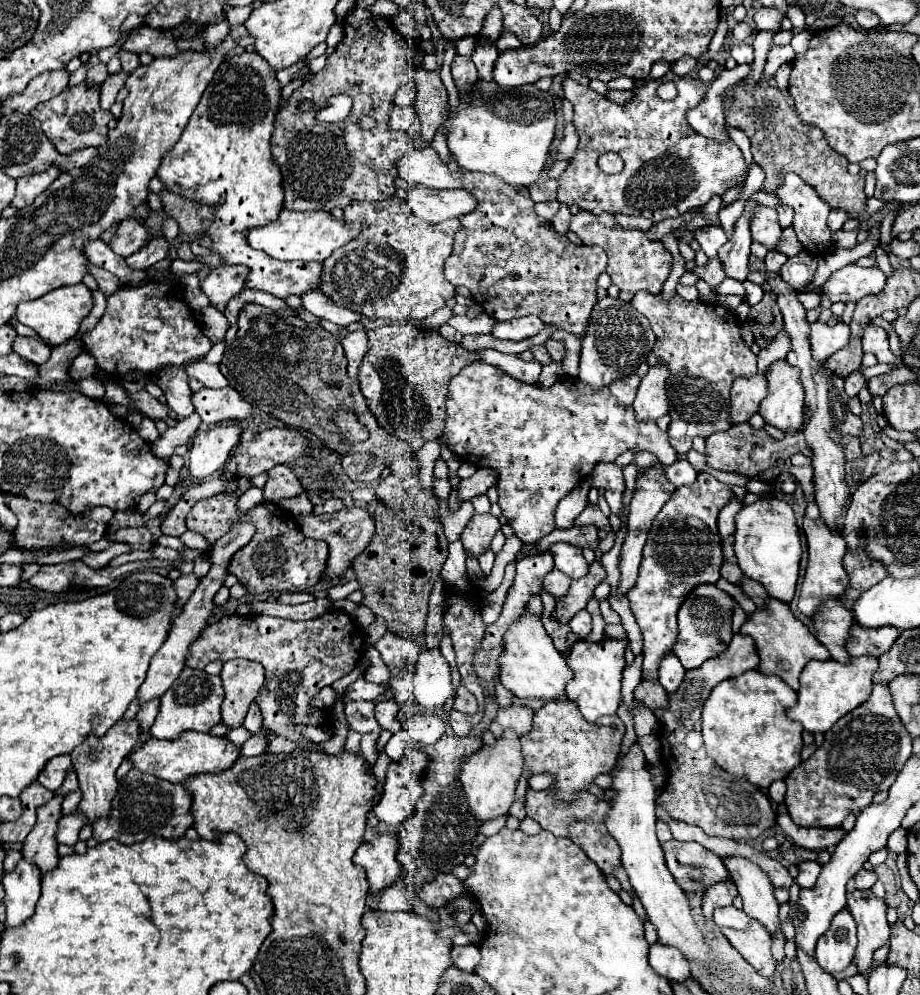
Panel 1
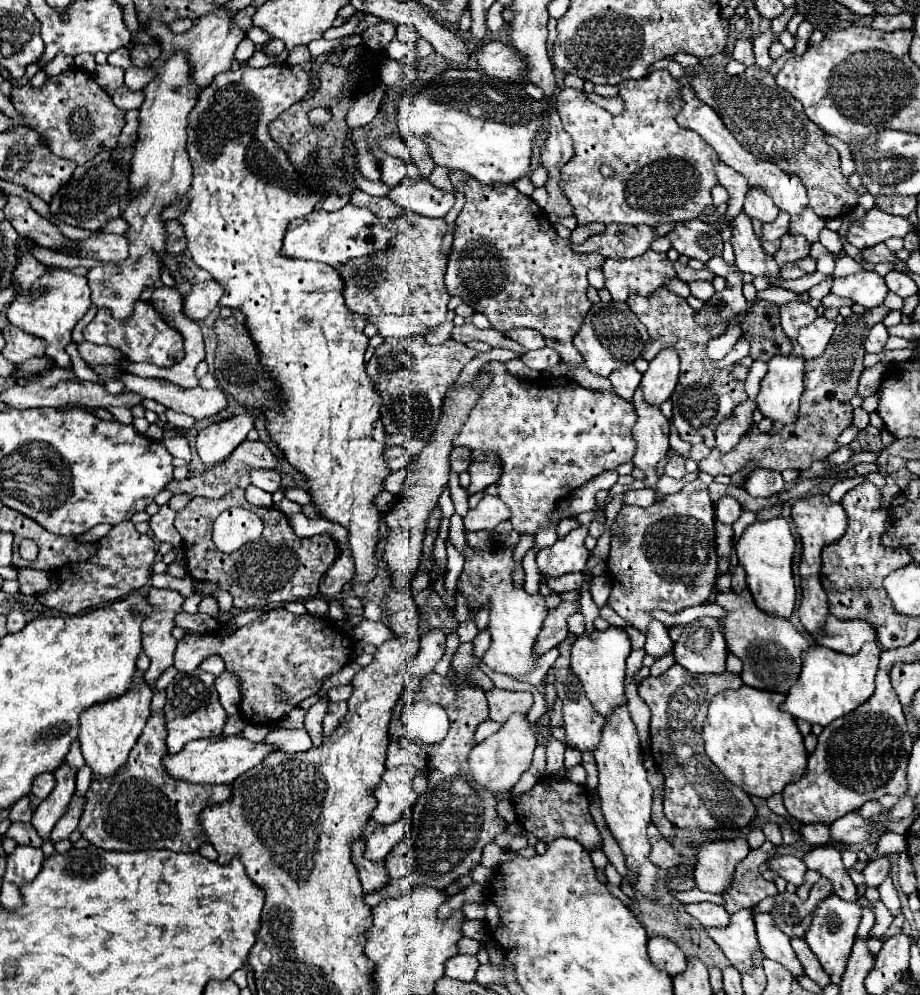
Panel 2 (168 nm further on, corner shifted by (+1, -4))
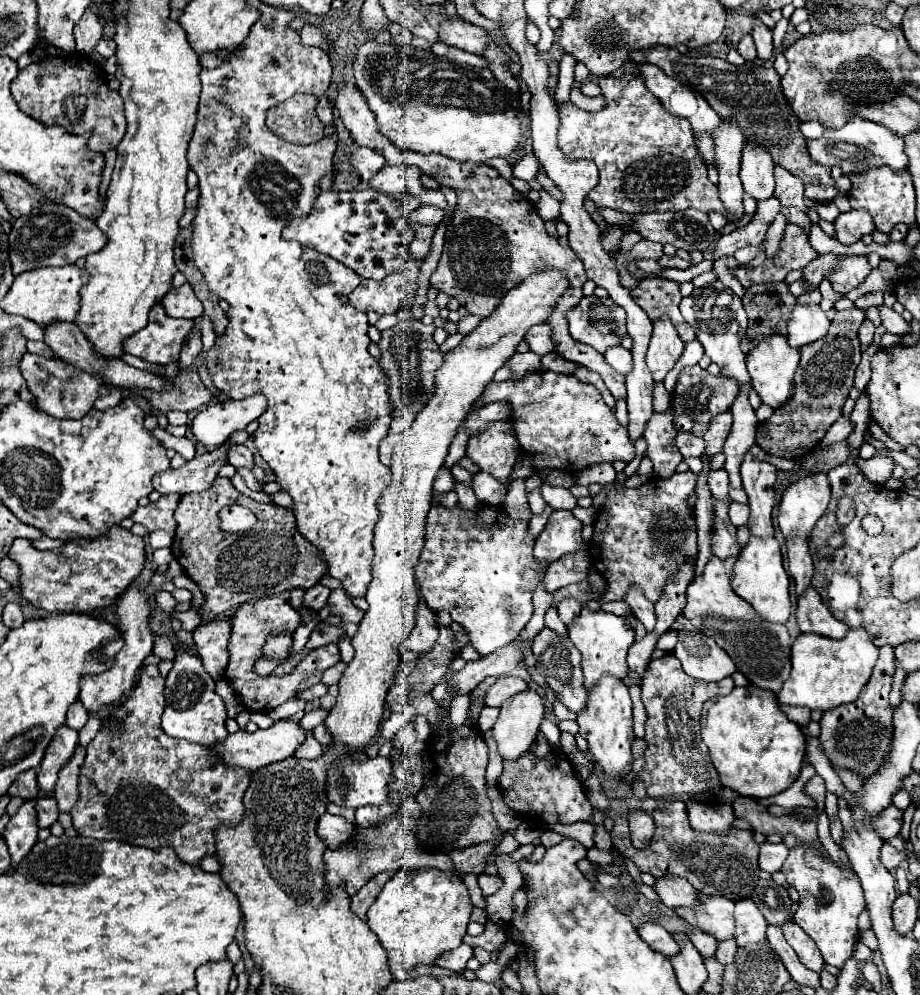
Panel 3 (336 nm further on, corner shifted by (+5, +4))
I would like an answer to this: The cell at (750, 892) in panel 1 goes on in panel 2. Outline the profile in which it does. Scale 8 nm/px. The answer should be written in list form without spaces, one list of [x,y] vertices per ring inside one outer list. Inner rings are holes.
[[[754,912],[752,918],[756,922],[758,942],[760,942],[764,956],[784,964],[794,976],[802,974],[804,970],[802,970],[802,964],[798,962],[798,958],[790,946],[790,938],[782,930],[776,928],[772,914],[770,912]]]

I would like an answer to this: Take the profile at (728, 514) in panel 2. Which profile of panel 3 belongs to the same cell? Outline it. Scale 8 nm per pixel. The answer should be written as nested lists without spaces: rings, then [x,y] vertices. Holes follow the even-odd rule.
[[[724,468],[710,470],[710,474],[708,474],[708,488],[710,488],[712,496],[716,496],[718,500],[730,500],[728,498],[728,474],[726,474]]]

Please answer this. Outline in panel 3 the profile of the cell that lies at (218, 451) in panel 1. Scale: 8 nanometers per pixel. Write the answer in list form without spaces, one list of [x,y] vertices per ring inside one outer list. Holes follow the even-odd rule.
[[[262,394],[244,400],[214,402],[196,414],[192,432],[204,446],[222,446],[232,432],[244,430],[252,420],[258,420],[264,410],[266,398]]]

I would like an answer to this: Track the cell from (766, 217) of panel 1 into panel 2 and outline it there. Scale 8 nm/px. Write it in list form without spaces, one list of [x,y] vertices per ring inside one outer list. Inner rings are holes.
[[[750,190],[746,194],[744,212],[748,218],[756,218],[762,224],[770,224],[770,222],[774,222],[774,218],[778,216],[780,210],[774,206],[774,202],[770,198],[766,198],[766,194],[762,190]]]

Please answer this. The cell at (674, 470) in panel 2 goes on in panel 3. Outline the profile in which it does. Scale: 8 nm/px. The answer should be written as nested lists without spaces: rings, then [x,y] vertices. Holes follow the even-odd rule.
[[[670,406],[670,410],[662,414],[654,412],[650,422],[646,422],[646,430],[644,430],[644,438],[648,442],[646,456],[652,460],[654,476],[658,478],[670,478],[682,460],[682,454],[670,448],[678,432],[672,420],[674,420],[674,408]]]

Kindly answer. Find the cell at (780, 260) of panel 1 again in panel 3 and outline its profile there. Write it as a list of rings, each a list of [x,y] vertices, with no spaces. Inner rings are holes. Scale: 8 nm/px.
[[[790,206],[790,208],[782,208],[782,214],[786,216],[786,220],[788,220],[788,222],[802,226],[806,232],[810,230],[810,224],[812,224],[812,222],[810,222],[810,218],[808,218],[802,210],[798,210],[798,208]]]

